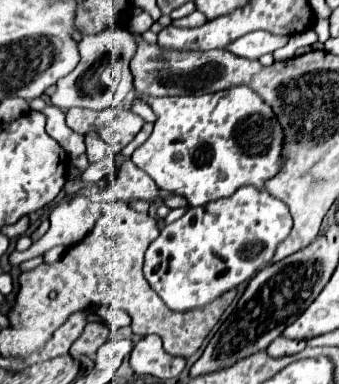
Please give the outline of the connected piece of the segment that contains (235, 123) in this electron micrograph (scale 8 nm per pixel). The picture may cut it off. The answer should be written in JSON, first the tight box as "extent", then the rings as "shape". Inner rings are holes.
{"extent":[132,86,284,206],"shape":[[[232,86],[226,92],[202,96],[166,96],[158,98],[158,102],[162,102],[162,106],[154,110],[158,120],[154,124],[150,140],[146,140],[132,154],[132,162],[144,170],[160,190],[184,196],[188,200],[188,206],[204,206],[212,200],[232,196],[242,186],[264,190],[266,180],[280,172],[284,158],[282,126],[272,108],[248,86]]]}

